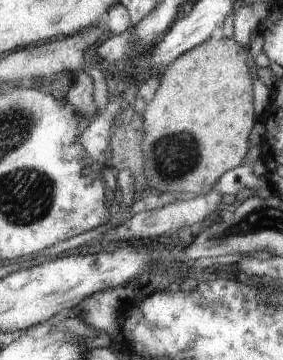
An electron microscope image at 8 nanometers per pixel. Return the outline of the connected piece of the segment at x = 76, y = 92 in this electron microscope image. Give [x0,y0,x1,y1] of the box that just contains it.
[67,70,99,118]

